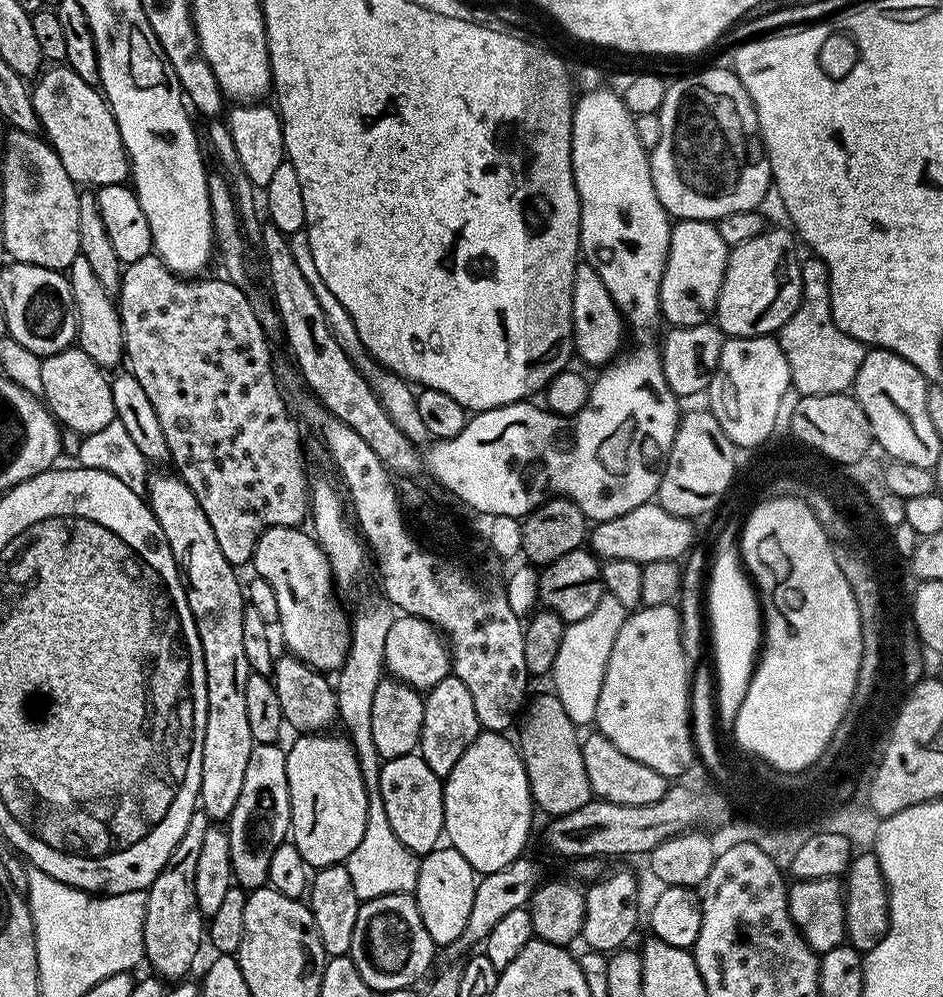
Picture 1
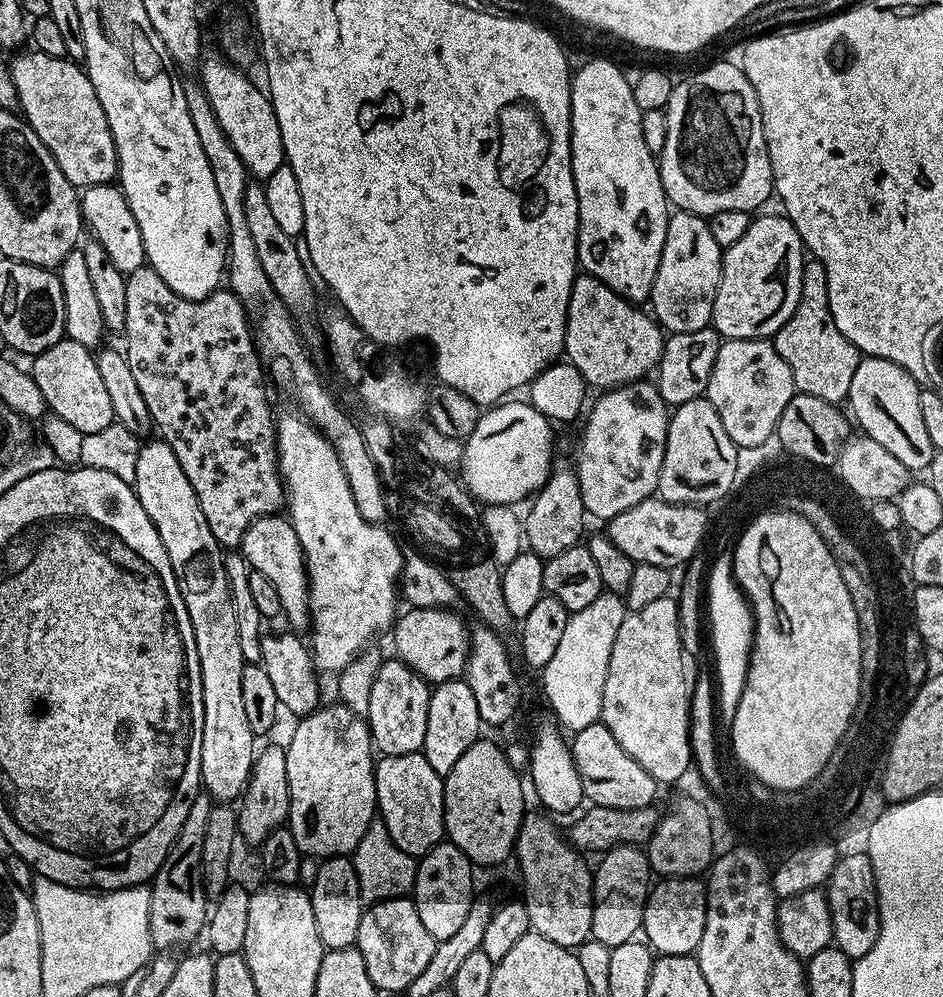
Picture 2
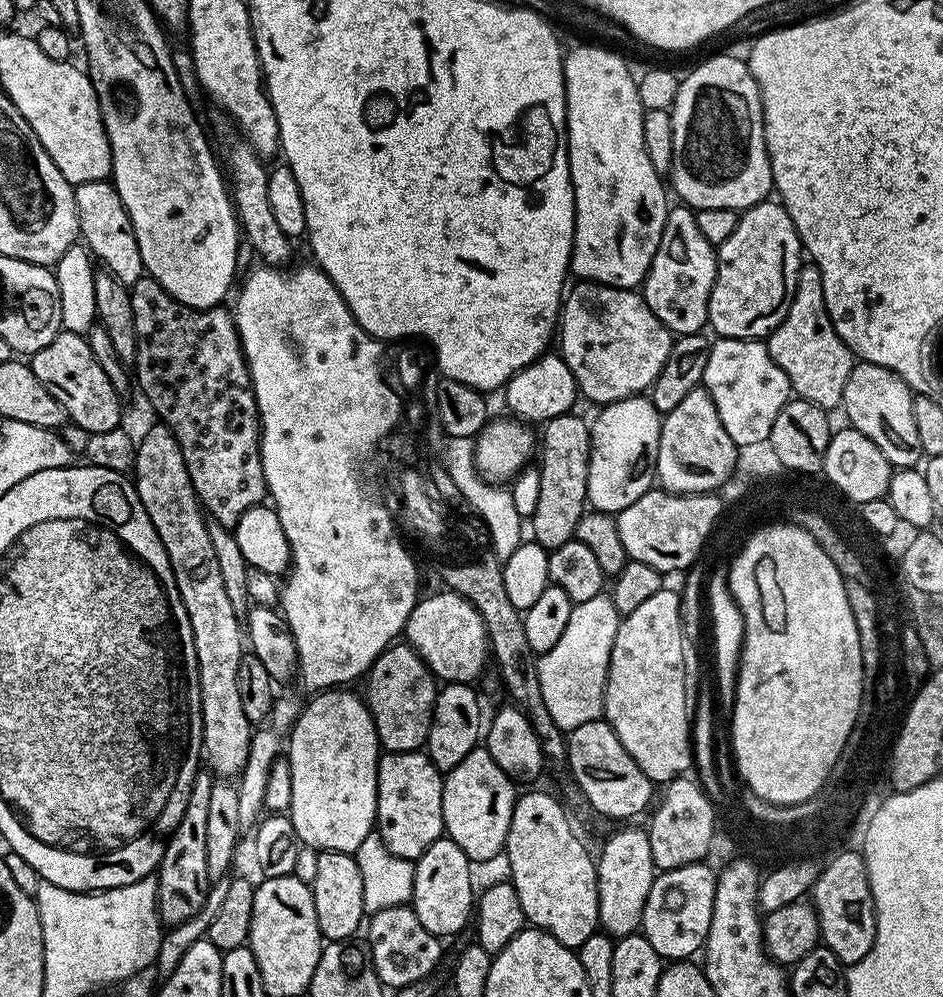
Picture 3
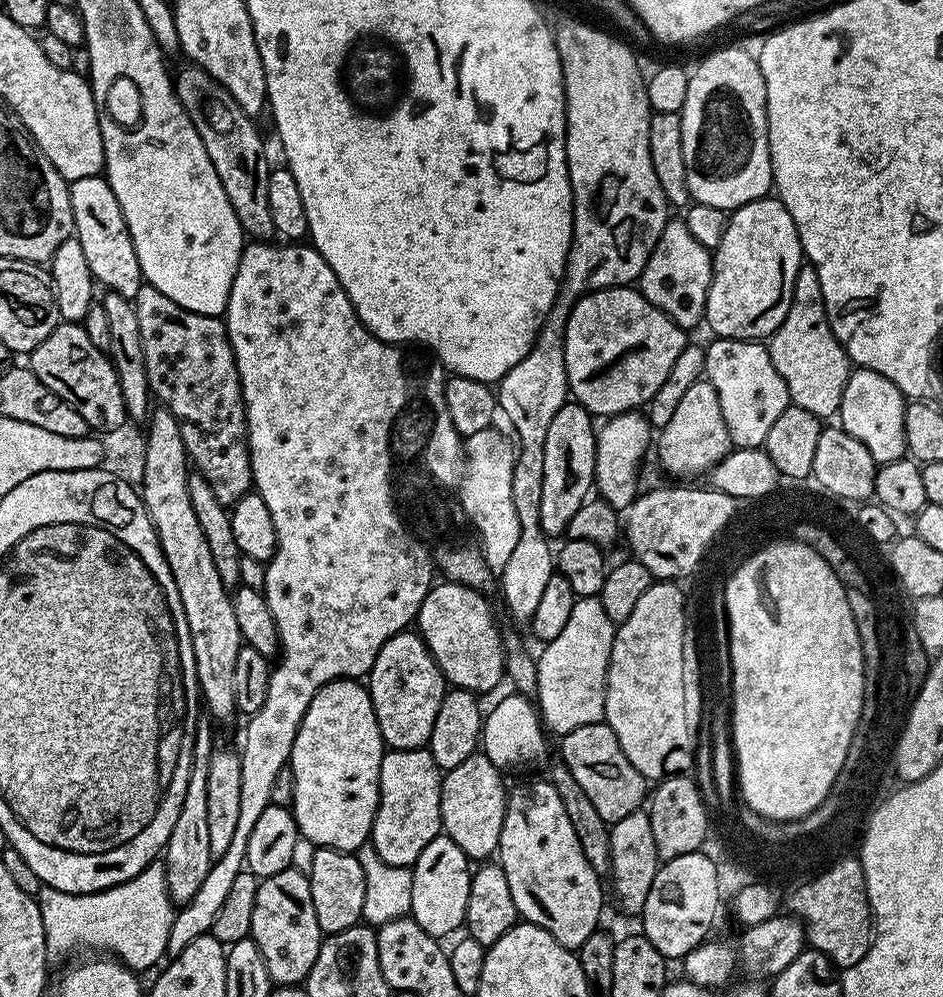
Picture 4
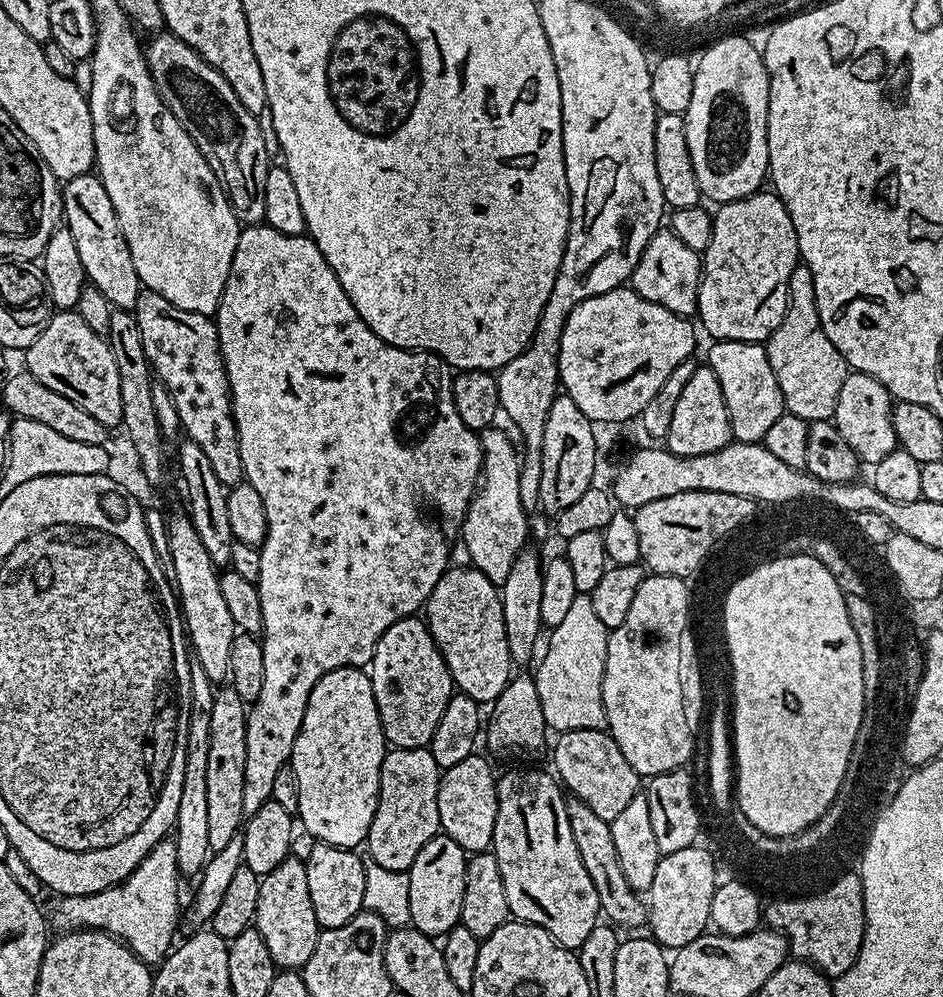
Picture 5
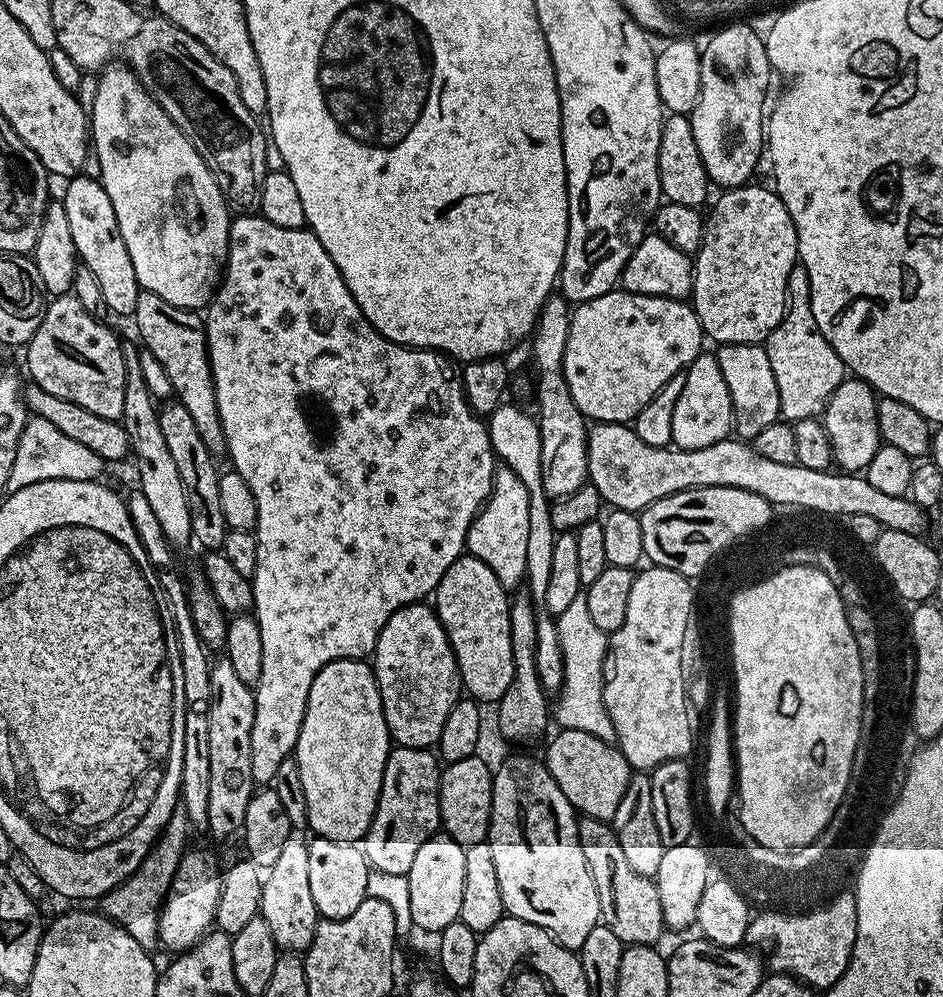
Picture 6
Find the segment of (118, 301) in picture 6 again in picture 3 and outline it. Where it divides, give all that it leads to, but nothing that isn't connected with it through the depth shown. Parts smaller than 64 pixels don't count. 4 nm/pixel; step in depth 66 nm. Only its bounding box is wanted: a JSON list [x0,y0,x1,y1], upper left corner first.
[75,180,145,285]

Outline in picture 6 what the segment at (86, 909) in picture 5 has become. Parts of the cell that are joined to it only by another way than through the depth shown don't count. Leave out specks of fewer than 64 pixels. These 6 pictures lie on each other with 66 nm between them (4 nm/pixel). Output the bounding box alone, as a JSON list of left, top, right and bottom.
[102,806,190,950]

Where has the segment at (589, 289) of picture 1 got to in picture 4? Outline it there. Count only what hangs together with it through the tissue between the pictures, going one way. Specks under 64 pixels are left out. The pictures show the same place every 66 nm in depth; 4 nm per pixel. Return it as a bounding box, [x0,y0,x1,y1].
[564,286,690,418]

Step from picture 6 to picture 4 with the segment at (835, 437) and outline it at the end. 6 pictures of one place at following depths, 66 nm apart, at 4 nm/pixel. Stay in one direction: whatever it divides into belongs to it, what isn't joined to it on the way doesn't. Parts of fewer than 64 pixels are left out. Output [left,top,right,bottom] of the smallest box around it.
[838,367,908,465]

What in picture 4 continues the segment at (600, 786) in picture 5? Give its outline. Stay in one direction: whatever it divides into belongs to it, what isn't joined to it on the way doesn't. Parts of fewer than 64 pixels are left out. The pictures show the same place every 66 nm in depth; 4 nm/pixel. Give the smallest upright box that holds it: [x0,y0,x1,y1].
[558,722,646,822]

